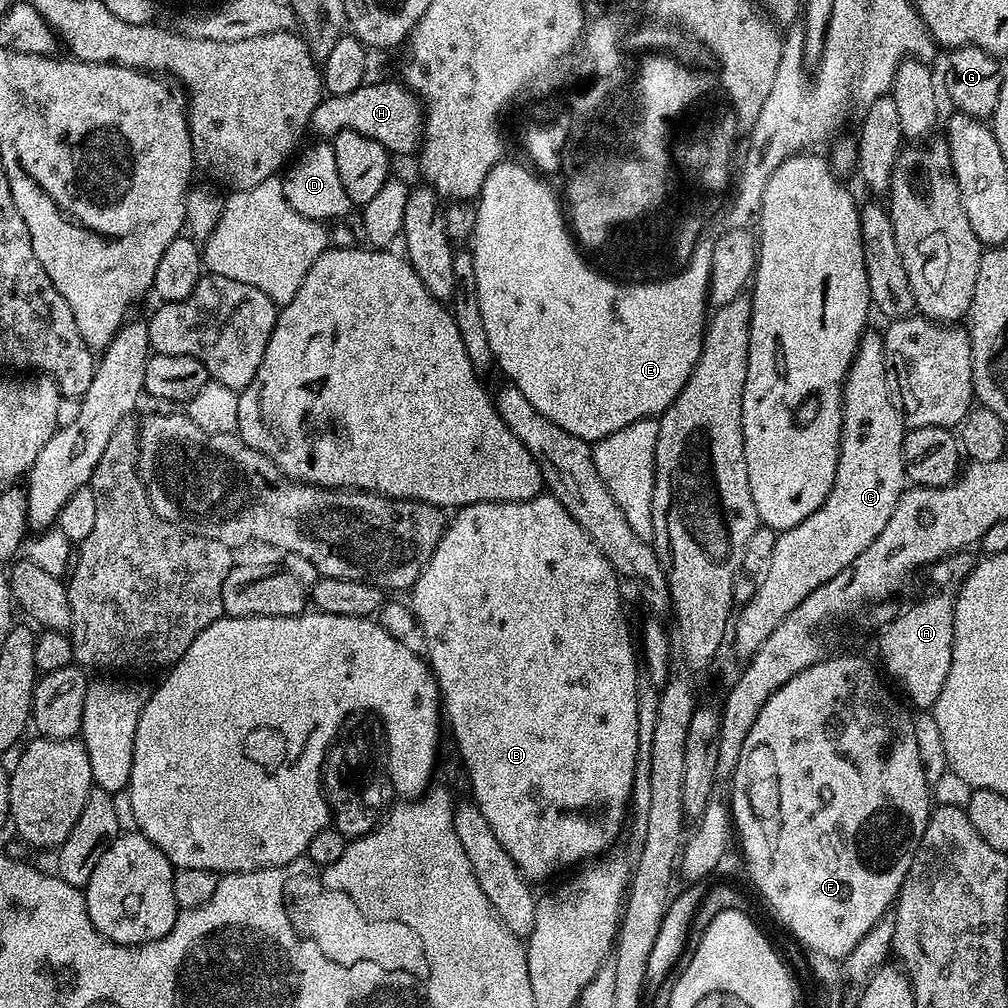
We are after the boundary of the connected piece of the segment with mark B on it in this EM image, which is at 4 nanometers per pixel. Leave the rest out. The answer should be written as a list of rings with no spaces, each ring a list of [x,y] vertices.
[[[541,494],[535,496],[532,500],[523,500],[513,504],[467,504],[465,508],[459,509],[453,516],[456,517],[453,520],[451,517],[447,521],[442,538],[438,542],[430,562],[420,571],[419,578],[416,579],[416,583],[410,589],[410,595],[412,595],[410,607],[413,614],[416,615],[419,631],[422,636],[424,632],[425,638],[428,639],[426,659],[432,669],[432,675],[436,677],[436,682],[440,685],[442,706],[446,711],[446,720],[447,723],[448,720],[452,723],[452,736],[456,739],[456,748],[460,751],[461,758],[464,759],[464,768],[468,771],[468,780],[472,783],[471,799],[482,810],[482,815],[486,817],[486,822],[490,822],[490,830],[494,830],[498,842],[502,842],[502,850],[506,850],[506,854],[510,854],[510,858],[514,858],[514,862],[520,867],[520,873],[529,882],[548,880],[555,872],[560,872],[563,868],[570,867],[571,864],[580,866],[585,862],[592,862],[597,858],[603,857],[607,853],[604,851],[619,838],[620,827],[623,824],[625,827],[626,813],[630,808],[634,770],[636,769],[636,759],[640,749],[638,746],[638,698],[636,697],[638,652],[634,647],[633,633],[632,636],[628,633],[628,620],[624,617],[624,604],[620,601],[621,581],[618,579],[615,570],[610,566],[610,562],[602,554],[602,550],[598,550],[598,546],[590,538],[590,534],[586,534],[586,530],[582,530],[582,526],[578,526],[578,522],[574,522],[574,518],[566,510],[566,506],[562,506],[562,502],[558,502],[556,497],[551,494]]]

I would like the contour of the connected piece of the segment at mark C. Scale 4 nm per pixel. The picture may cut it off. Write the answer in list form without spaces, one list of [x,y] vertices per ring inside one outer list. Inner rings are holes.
[[[865,331],[860,338],[860,344],[844,376],[844,421],[840,431],[840,453],[838,454],[838,470],[834,474],[834,484],[828,497],[810,518],[798,522],[790,530],[779,533],[774,542],[774,554],[770,554],[768,566],[759,577],[756,589],[751,598],[739,609],[734,620],[734,636],[736,632],[736,648],[744,655],[751,657],[774,634],[774,626],[805,600],[810,593],[818,590],[834,574],[846,570],[878,534],[890,522],[890,514],[894,514],[894,506],[905,490],[904,475],[904,437],[906,425],[900,417],[899,410],[892,405],[892,397],[888,394],[888,379],[886,378],[886,362],[884,361],[884,338],[879,331]]]

